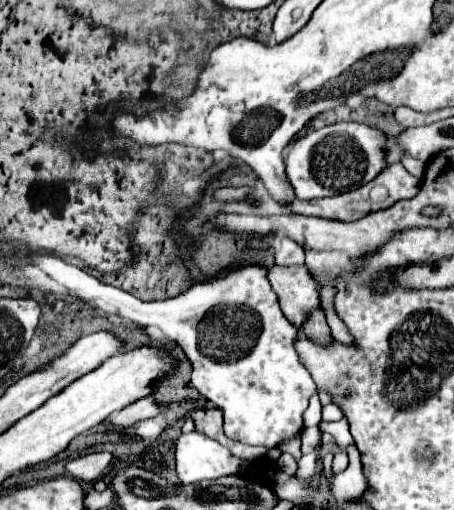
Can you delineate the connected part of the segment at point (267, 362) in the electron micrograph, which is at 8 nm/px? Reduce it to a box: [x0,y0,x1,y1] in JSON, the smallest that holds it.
[24,252,316,448]

